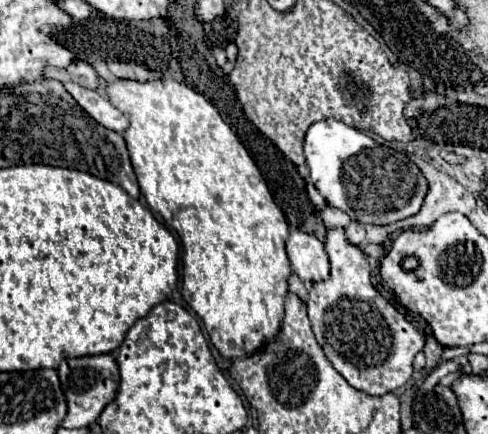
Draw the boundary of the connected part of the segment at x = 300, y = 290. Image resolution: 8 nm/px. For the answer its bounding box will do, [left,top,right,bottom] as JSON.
[289,274,307,304]

